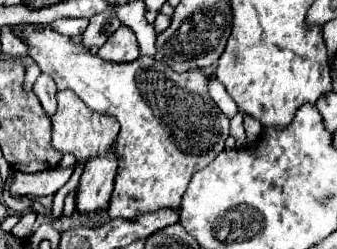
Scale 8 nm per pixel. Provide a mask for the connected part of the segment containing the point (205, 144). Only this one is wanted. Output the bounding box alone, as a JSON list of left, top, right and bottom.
[24,25,228,219]

